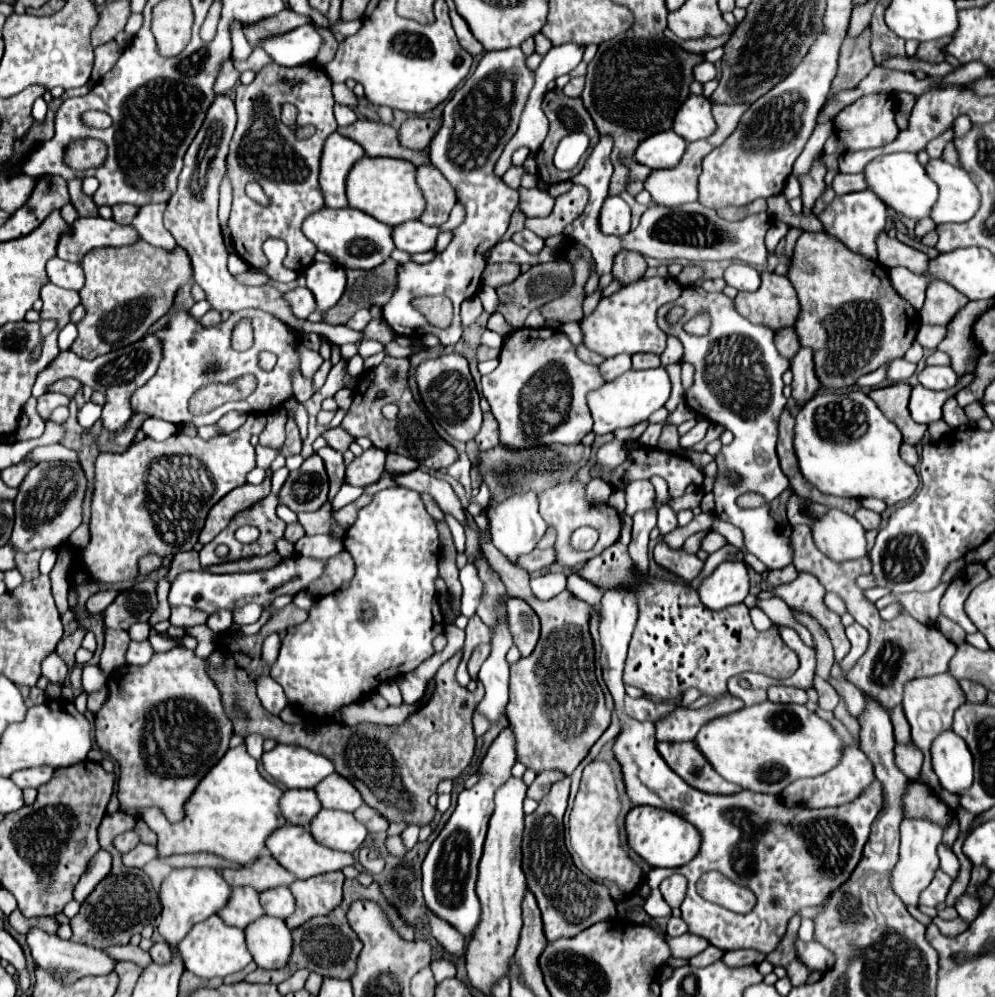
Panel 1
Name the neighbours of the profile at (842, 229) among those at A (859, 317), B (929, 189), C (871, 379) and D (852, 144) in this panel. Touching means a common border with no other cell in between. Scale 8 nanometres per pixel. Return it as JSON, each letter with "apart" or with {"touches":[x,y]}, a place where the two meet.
{"A":{"touches":[847,247]},"B":{"touches":[878,197]},"C":"apart","D":"apart"}

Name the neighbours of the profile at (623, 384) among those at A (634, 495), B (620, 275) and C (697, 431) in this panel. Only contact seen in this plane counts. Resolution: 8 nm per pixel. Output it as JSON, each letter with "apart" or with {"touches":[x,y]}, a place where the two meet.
{"A":"apart","B":"apart","C":"apart"}

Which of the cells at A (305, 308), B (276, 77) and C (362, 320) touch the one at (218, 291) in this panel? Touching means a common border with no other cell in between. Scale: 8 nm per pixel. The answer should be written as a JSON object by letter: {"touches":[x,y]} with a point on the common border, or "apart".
{"A":{"touches":[291,309]},"B":{"touches":[232,135]},"C":{"touches":[352,329]}}

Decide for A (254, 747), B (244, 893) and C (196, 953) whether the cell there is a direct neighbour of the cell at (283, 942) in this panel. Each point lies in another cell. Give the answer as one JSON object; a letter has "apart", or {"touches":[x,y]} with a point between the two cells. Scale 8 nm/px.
{"A":"apart","B":{"touches":[254,921]},"C":{"touches":[248,948]}}

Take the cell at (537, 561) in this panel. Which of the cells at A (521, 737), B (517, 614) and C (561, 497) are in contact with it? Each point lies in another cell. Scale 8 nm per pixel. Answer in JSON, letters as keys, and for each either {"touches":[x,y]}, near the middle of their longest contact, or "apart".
{"A":{"touches":[522,569]},"B":"apart","C":{"touches":[555,556]}}

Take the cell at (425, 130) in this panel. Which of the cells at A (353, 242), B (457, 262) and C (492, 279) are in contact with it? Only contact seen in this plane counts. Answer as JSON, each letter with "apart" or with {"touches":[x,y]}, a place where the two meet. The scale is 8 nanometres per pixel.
{"A":"apart","B":{"touches":[437,131]},"C":"apart"}

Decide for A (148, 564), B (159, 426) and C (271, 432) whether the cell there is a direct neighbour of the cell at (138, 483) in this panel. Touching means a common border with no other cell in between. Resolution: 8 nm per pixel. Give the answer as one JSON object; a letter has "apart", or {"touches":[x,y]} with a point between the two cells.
{"A":{"touches":[144,556]},"B":{"touches":[160,440]},"C":{"touches":[264,426]}}

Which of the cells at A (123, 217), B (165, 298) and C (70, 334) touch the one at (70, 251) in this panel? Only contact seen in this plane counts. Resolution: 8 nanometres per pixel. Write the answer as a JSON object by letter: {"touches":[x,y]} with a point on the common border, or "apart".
{"A":{"touches":[120,223]},"B":{"touches":[108,246]},"C":"apart"}

